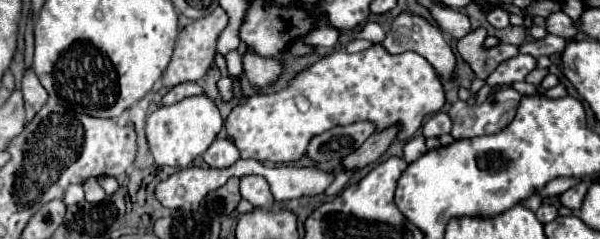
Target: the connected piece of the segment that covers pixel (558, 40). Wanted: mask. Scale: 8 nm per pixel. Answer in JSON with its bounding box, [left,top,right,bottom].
[521,35,567,57]

